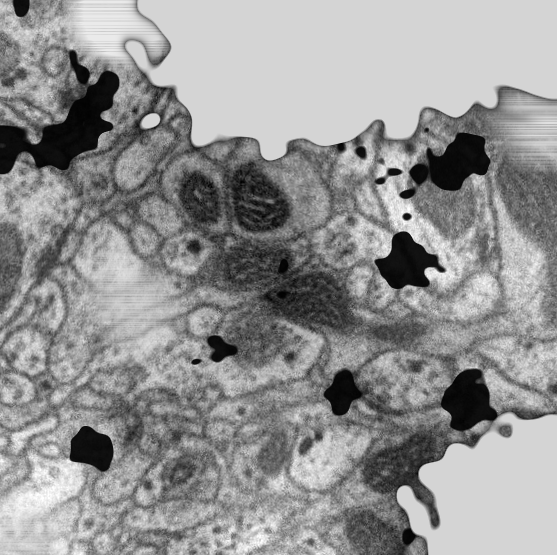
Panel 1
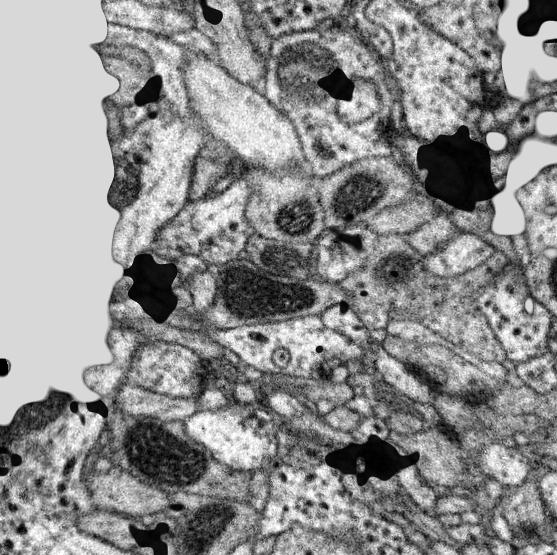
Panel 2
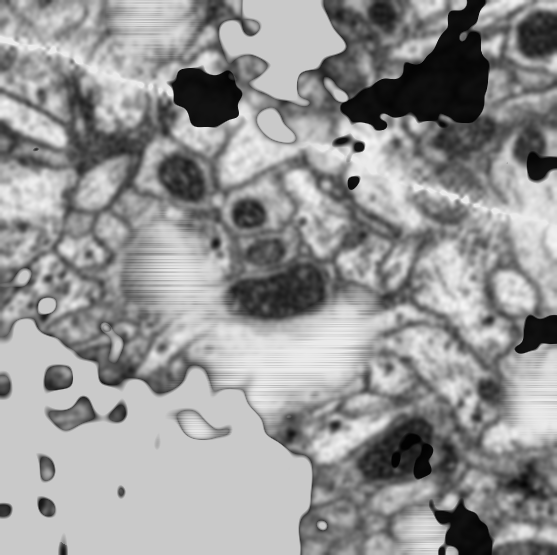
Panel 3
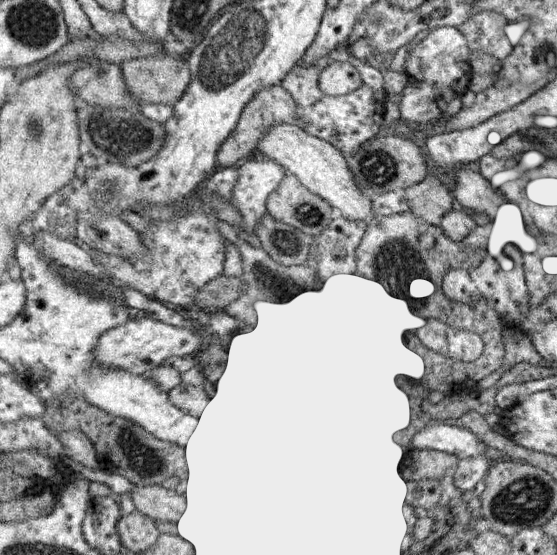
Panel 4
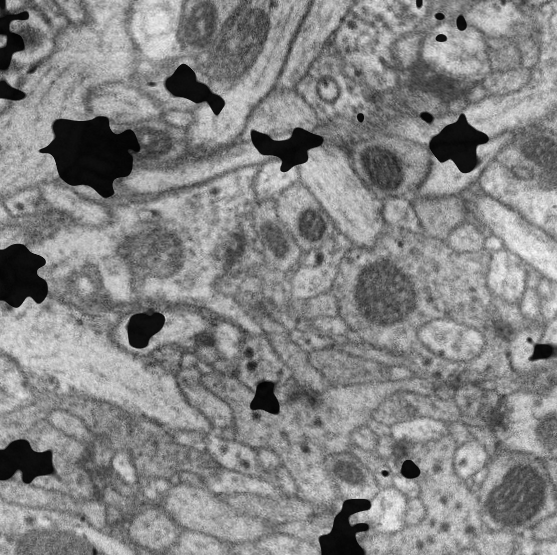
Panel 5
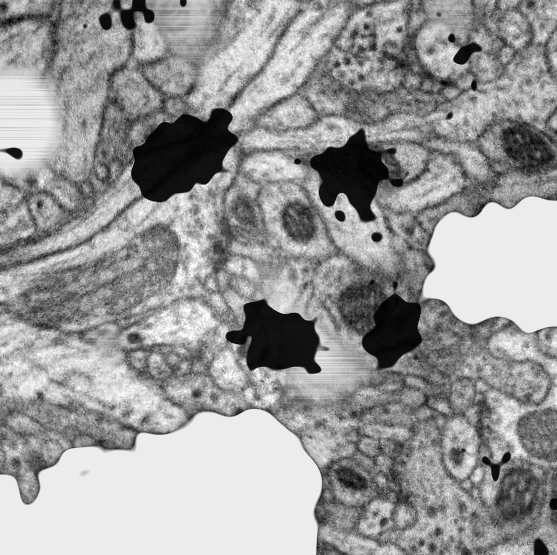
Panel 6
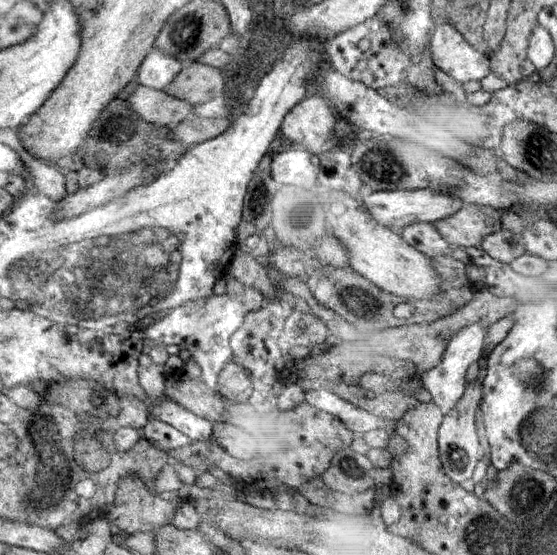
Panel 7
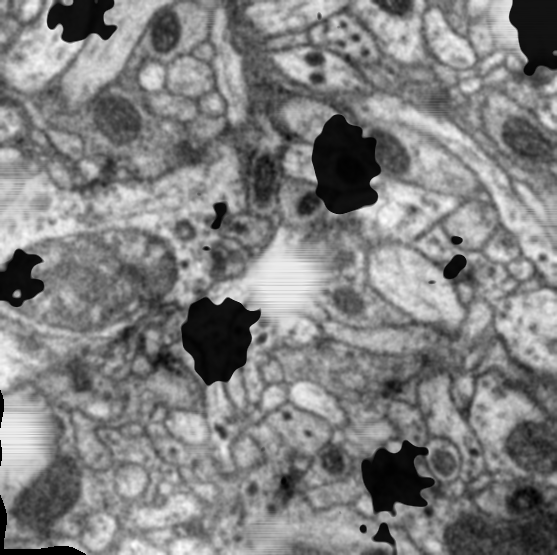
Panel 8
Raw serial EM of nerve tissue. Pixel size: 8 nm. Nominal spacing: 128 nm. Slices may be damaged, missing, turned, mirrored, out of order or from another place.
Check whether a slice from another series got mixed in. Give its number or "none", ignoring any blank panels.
none

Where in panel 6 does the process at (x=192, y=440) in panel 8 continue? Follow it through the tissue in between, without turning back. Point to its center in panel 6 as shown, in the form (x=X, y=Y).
(x=3, y=356)

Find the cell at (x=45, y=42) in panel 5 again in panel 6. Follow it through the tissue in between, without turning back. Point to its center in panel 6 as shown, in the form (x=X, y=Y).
(x=34, y=0)

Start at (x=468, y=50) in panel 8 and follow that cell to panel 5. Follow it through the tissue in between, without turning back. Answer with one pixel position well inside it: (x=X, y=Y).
(x=457, y=61)

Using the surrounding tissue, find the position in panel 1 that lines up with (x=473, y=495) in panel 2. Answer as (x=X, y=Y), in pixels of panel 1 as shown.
(x=107, y=504)

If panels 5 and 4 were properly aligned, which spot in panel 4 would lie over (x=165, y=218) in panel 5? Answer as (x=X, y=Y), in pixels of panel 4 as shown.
(x=164, y=225)

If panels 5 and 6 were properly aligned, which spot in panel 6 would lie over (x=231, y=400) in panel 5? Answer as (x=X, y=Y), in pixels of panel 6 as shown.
(x=224, y=407)

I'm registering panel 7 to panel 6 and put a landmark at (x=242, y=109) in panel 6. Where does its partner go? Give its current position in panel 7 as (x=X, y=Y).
(x=258, y=110)

